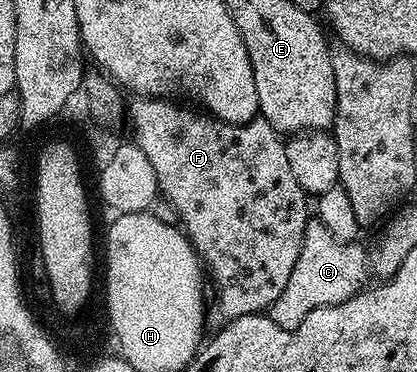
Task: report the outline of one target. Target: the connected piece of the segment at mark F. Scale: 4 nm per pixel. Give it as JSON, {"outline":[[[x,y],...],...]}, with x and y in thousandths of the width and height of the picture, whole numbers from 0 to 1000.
{"outline":[[[329,255],[317,269],[305,282],[305,325],[309,315],[319,333],[317,376],[353,417],[379,476],[384,527],[415,548],[432,613],[472,672],[499,742],[511,742],[499,860],[532,879],[583,847],[635,841],[679,793],[679,772],[698,750],[717,664],[727,664],[731,605],[746,591],[743,543],[731,543],[736,522],[688,438],[676,360],[624,309],[566,336],[470,290],[441,293],[441,280],[415,266]]]}

